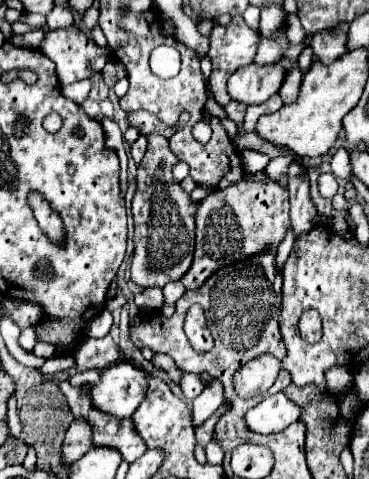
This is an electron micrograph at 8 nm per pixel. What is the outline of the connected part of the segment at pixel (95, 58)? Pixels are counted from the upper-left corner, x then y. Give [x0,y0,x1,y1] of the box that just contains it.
[38,25,108,85]

